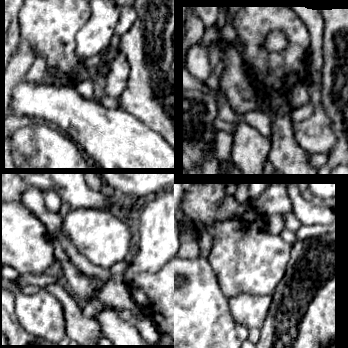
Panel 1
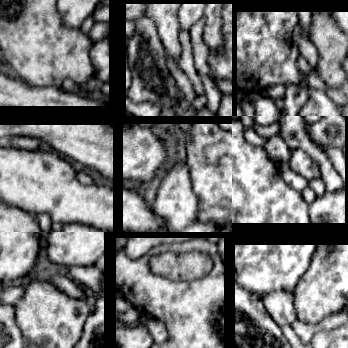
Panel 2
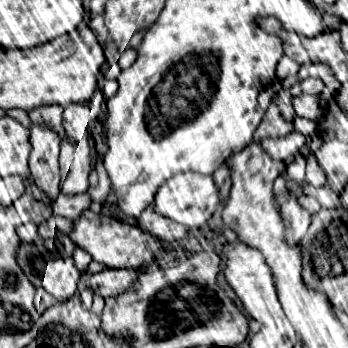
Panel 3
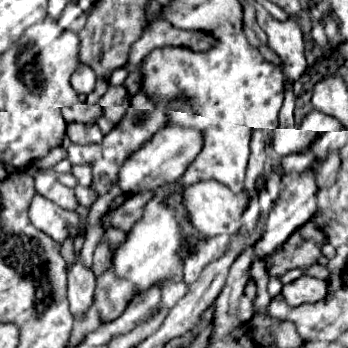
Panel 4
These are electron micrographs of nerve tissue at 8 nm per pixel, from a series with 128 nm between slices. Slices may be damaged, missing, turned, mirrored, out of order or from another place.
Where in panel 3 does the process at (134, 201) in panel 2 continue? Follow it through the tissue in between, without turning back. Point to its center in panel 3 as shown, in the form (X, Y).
(78, 121)

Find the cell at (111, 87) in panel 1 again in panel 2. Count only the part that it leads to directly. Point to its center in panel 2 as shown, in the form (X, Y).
(101, 54)

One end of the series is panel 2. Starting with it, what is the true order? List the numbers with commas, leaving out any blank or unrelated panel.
2, 1, 4, 3

